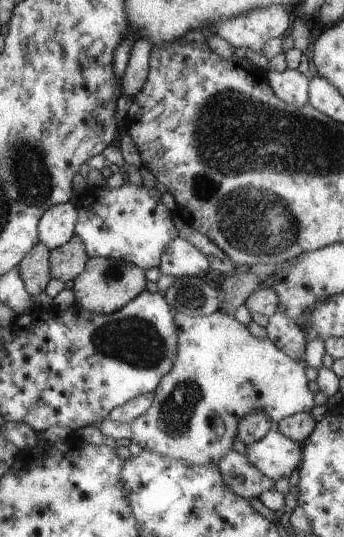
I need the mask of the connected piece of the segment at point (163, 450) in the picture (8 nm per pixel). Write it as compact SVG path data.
M216 311L193 318L178 312L175 313L175 326L178 330L178 352L173 368L160 379L152 395L154 403L142 416L127 424L112 421L110 416L103 419L97 427L105 437L129 439L153 454L197 466L206 465L209 461L217 465L228 452L234 451L232 446L238 435L237 425L244 416L264 412L274 426L284 418L310 412L314 407L314 395L308 389L306 361L291 358L267 337L258 339L252 336L247 326L239 323L233 315Z

